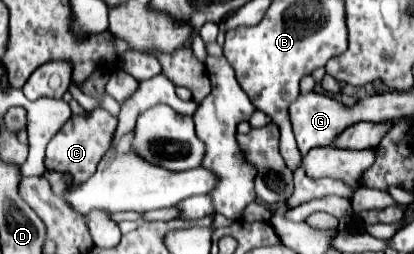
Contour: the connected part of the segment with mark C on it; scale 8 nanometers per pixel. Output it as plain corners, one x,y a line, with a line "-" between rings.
95,108
85,116
71,116
63,128
51,138
45,154
45,168
49,172
63,172
71,176
71,186
85,182
97,168
101,156
111,148
115,138
117,118
103,108

